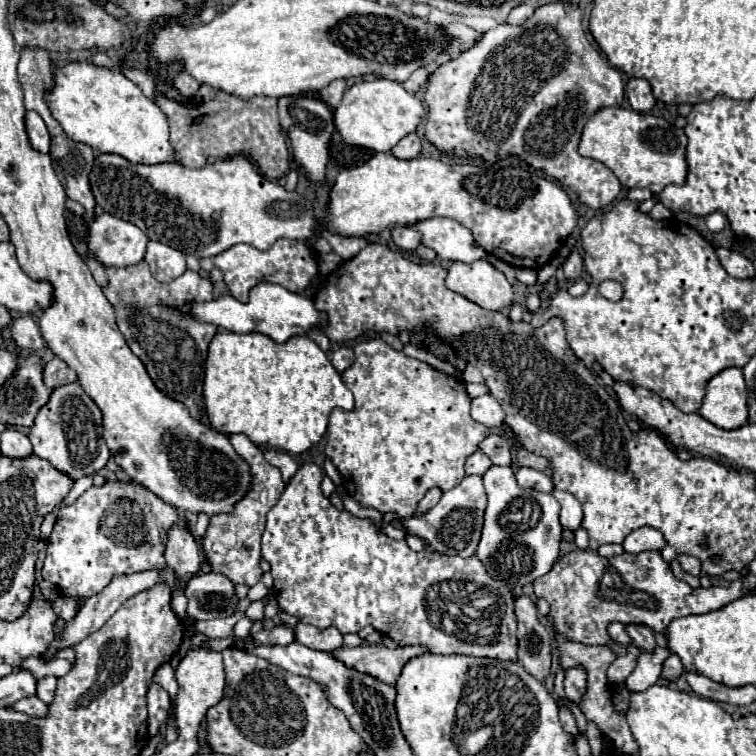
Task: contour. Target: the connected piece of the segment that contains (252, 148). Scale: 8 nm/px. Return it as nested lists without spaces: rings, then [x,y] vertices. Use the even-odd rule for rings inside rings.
[[[156,92],[154,102],[164,108],[164,114],[170,124],[170,144],[174,148],[174,156],[180,164],[188,168],[200,168],[208,158],[232,158],[236,154],[246,154],[262,174],[270,180],[280,180],[288,172],[288,150],[286,138],[280,128],[276,100],[268,96],[252,96],[250,100],[242,100],[238,96],[216,92],[216,98],[197,106],[198,116],[184,120],[176,116],[176,112],[192,112],[192,106],[184,106],[160,92]]]

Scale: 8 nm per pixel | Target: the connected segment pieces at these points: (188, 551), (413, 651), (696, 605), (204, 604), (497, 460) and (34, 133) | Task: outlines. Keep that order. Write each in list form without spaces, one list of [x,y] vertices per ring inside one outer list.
[[[180,524],[168,528],[168,540],[164,550],[170,568],[178,568],[180,576],[192,576],[200,566],[200,546],[196,544],[192,532]]]
[[[362,644],[356,648],[340,646],[332,652],[332,656],[340,662],[344,662],[348,668],[354,668],[362,674],[370,674],[376,680],[394,686],[396,678],[400,676],[400,670],[404,664],[414,658],[424,654],[426,648],[418,646],[402,646],[402,648],[386,648],[386,646],[370,646]]]
[[[574,550],[562,556],[548,574],[534,580],[534,592],[548,600],[556,632],[572,642],[602,646],[610,640],[606,630],[610,622],[646,624],[656,632],[666,632],[674,618],[718,610],[744,594],[742,580],[747,574],[748,567],[744,567],[734,584],[710,586],[702,594],[694,594],[694,588],[670,572],[658,550],[640,552],[638,556],[624,552],[614,558],[602,558],[592,550]]]
[[[220,572],[194,576],[184,592],[188,598],[188,616],[196,620],[226,618],[232,616],[238,606],[234,584]]]
[[[490,434],[490,436],[486,436],[482,442],[480,442],[480,452],[484,452],[494,464],[506,464],[506,466],[510,466],[510,462],[512,462],[512,458],[510,458],[510,446],[508,446],[508,442],[502,438],[502,436],[498,436],[498,434]]]
[[[34,110],[26,112],[26,130],[28,130],[30,144],[32,144],[38,152],[46,154],[46,152],[50,150],[50,134],[48,134],[48,128],[46,128],[46,124],[44,124],[44,120],[40,118],[38,112],[34,112]]]

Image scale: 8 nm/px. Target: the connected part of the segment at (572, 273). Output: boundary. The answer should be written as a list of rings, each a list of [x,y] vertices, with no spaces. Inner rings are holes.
[[[574,250],[568,256],[568,260],[562,264],[562,268],[564,268],[564,274],[566,274],[568,280],[578,280],[582,276],[582,272],[584,272],[584,260],[582,260],[580,252]]]

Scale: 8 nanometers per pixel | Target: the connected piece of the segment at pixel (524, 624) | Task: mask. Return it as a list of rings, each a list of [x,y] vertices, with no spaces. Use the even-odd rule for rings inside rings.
[[[516,598],[518,620],[518,662],[536,678],[544,680],[552,668],[552,638],[536,616],[536,604],[528,598]]]

